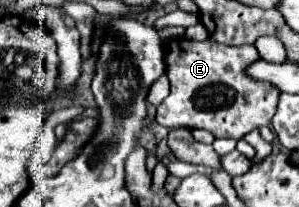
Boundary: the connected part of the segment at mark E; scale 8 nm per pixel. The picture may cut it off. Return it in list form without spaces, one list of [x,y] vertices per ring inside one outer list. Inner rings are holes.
[[[173,38],[163,42],[171,94],[157,108],[157,122],[167,128],[203,128],[215,138],[241,140],[247,132],[269,126],[275,116],[279,90],[269,82],[247,76],[247,68],[261,60],[255,46],[225,46],[207,38],[203,42]]]

